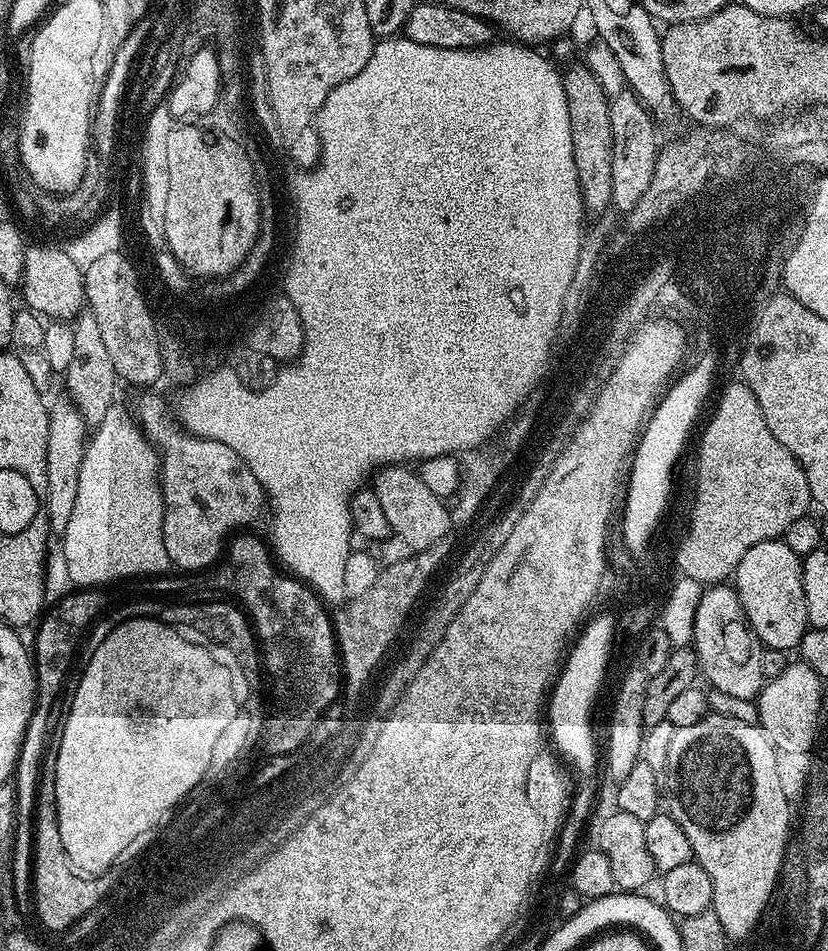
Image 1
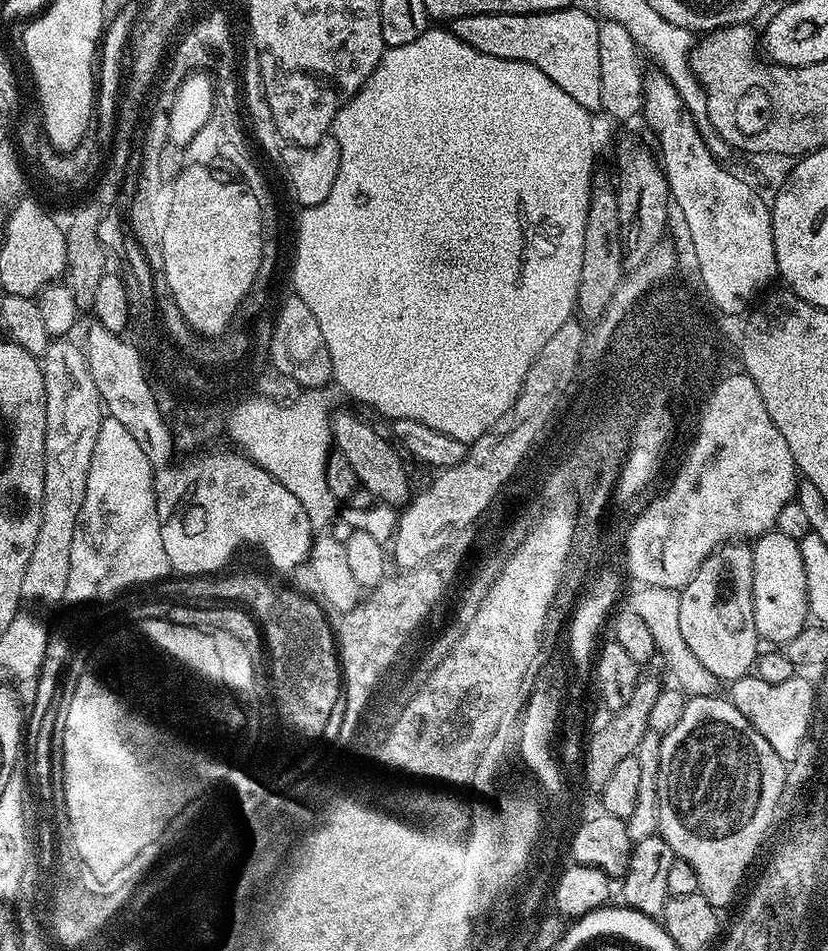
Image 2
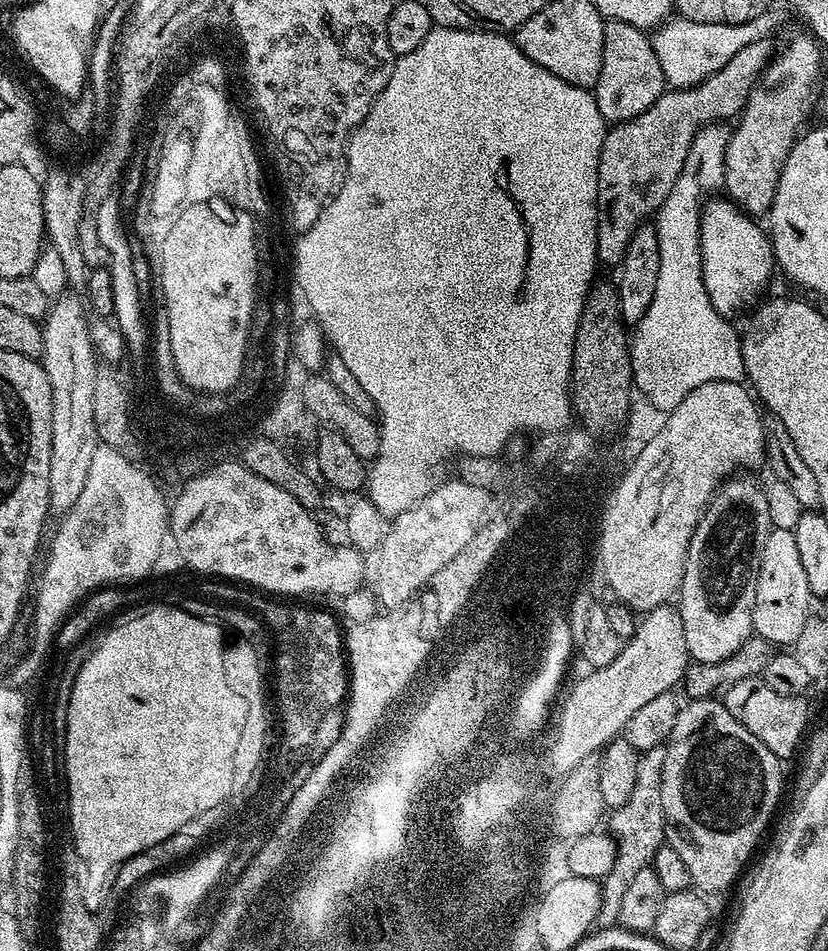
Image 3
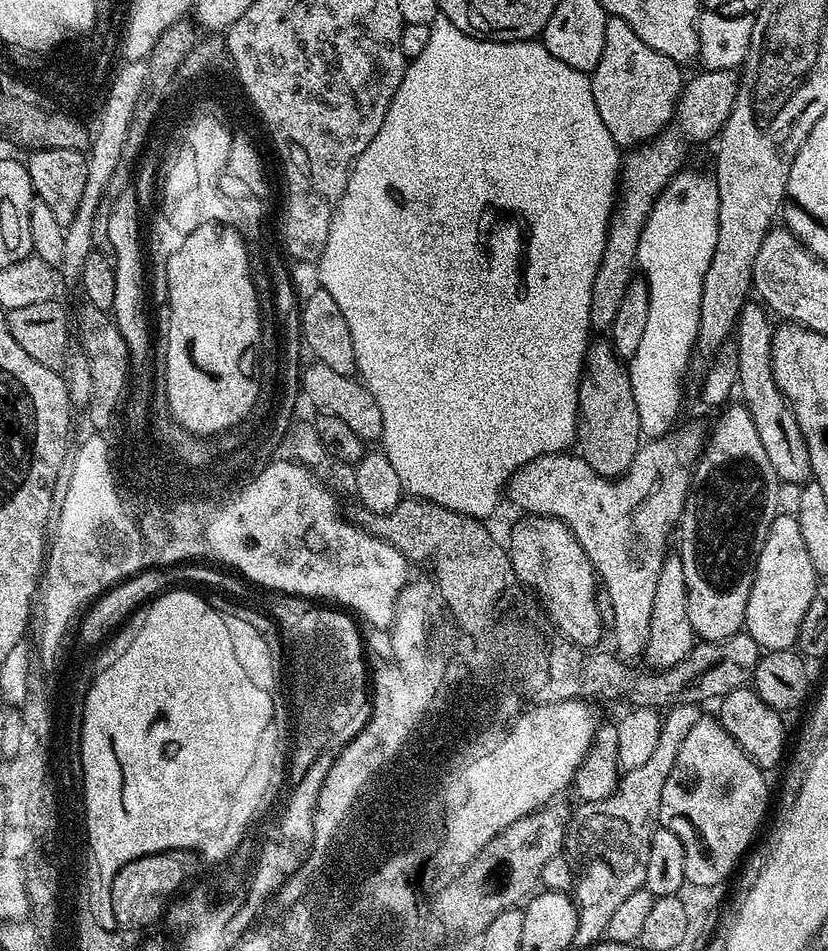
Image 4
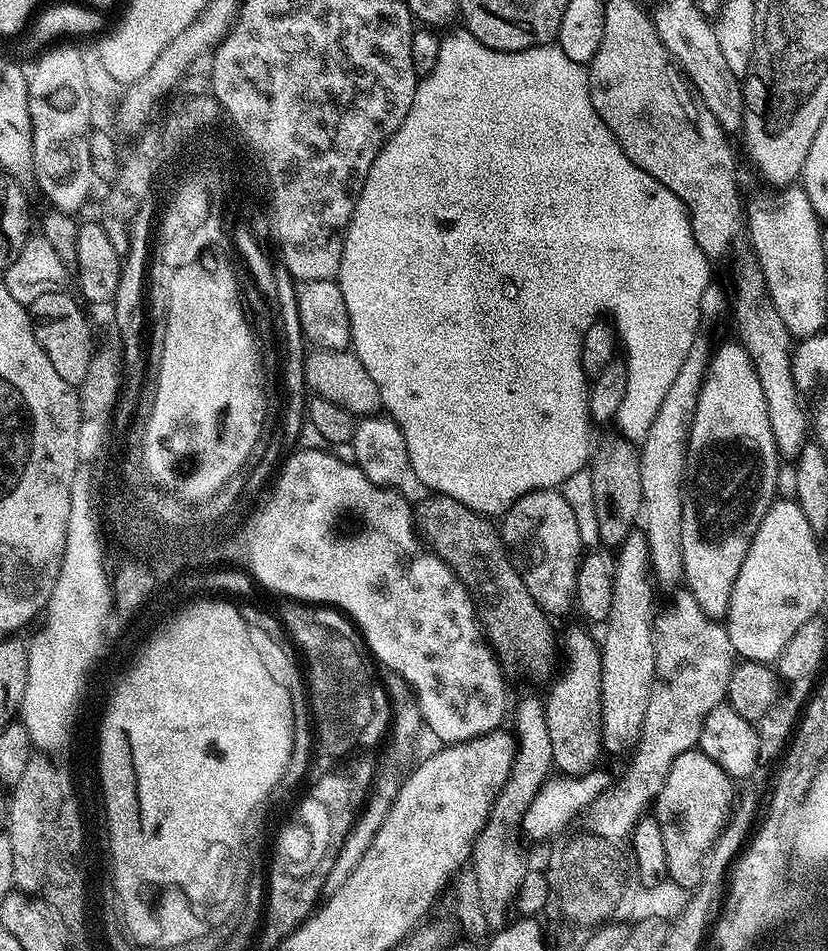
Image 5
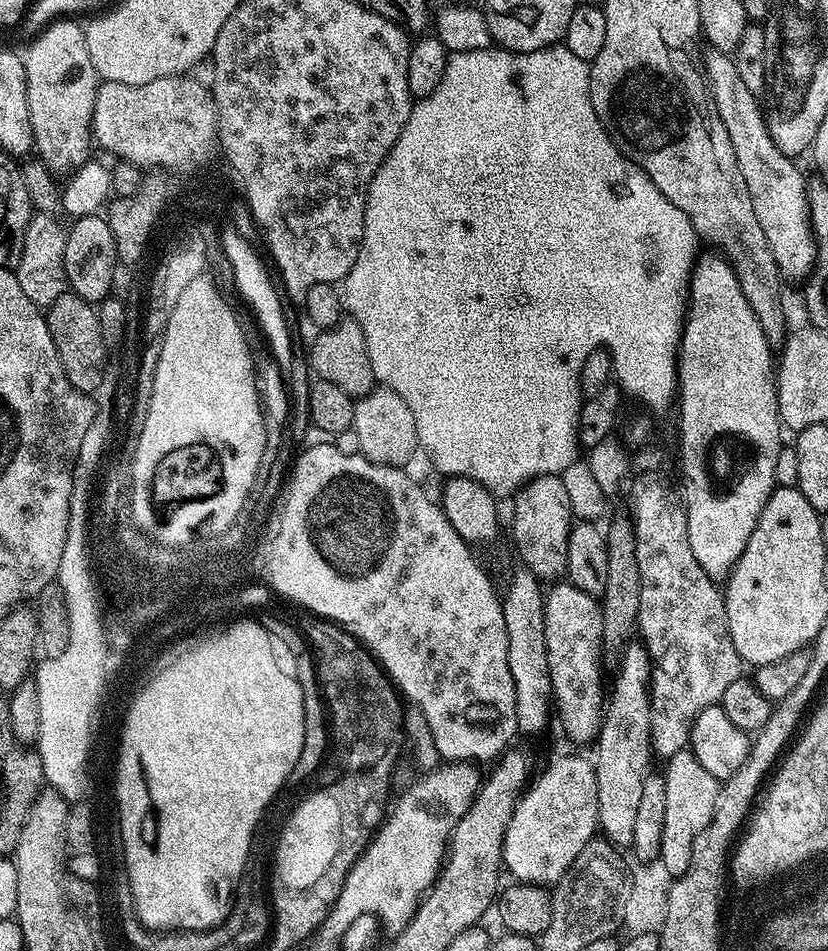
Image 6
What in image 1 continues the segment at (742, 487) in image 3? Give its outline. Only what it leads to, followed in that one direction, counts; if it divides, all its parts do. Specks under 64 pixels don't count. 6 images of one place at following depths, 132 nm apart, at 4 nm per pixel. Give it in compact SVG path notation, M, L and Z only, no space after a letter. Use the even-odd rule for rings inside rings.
M721 582L703 589L697 614L694 615L691 647L696 653L703 679L705 676L713 689L731 697L753 701L764 689L766 678L762 674L762 654L765 647L746 618L746 610L742 610L735 587Z

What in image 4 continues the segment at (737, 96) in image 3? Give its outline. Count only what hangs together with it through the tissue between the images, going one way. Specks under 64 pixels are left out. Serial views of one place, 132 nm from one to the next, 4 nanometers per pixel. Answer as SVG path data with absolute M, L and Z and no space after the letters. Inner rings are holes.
M712 66L704 71L708 72L698 73L689 84L687 81L681 87L670 121L671 127L659 136L635 145L620 164L618 195L608 225L602 262L598 262L598 274L594 274L594 286L590 290L590 308L586 312L587 323L591 327L593 324L600 334L611 329L618 314L618 305L622 302L622 294L626 294L626 286L634 279L642 230L656 197L662 194L673 176L685 167L684 155L688 152L688 144L700 144L711 136L713 139L730 118L736 97L740 95L741 77L737 73L735 76L731 67Z

